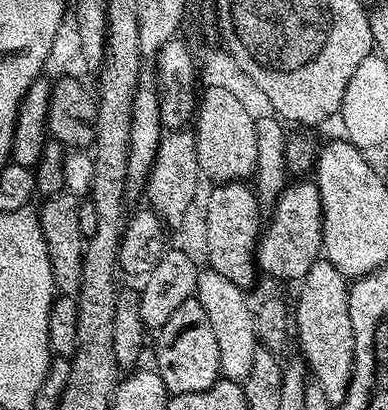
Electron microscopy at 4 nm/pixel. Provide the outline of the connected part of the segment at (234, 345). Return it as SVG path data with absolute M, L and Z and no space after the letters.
M206 268L199 273L196 297L198 303L204 308L205 314L208 315L208 320L212 320L212 333L216 335L216 345L220 347L221 377L241 383L245 383L248 372L252 370L252 360L260 348L257 326L254 323L255 307L246 299L246 294L247 291L243 287L232 284L232 280L220 276L220 272Z

